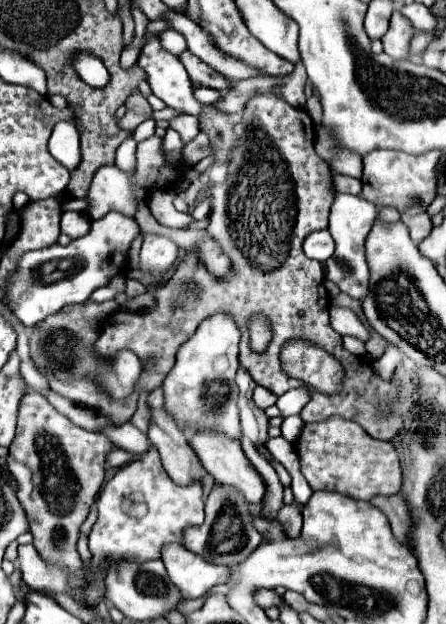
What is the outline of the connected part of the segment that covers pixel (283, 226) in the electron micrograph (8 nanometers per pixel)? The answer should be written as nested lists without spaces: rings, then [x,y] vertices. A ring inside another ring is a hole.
[[[272,94],[252,98],[244,108],[242,122],[248,132],[236,146],[238,150],[232,152],[230,176],[224,184],[218,184],[210,190],[214,208],[208,226],[208,232],[230,256],[236,272],[226,278],[214,278],[206,272],[194,254],[188,254],[180,262],[176,274],[154,292],[156,308],[152,312],[120,310],[116,316],[108,318],[100,338],[96,340],[96,350],[102,358],[110,358],[114,352],[126,348],[136,352],[140,360],[156,360],[152,372],[142,372],[128,402],[112,402],[88,380],[58,382],[52,374],[48,374],[50,388],[76,404],[104,412],[116,424],[128,422],[136,410],[140,388],[150,392],[160,386],[174,366],[178,346],[194,334],[196,326],[204,318],[226,312],[234,316],[242,330],[240,366],[250,372],[256,384],[278,396],[286,390],[304,386],[303,382],[295,378],[286,378],[280,368],[278,352],[286,340],[306,338],[340,360],[346,372],[342,390],[334,396],[326,396],[311,388],[310,402],[300,412],[304,422],[318,422],[338,414],[358,422],[372,438],[392,440],[400,430],[400,418],[382,418],[380,406],[388,404],[388,398],[394,398],[396,388],[382,380],[362,358],[344,350],[342,336],[332,330],[328,320],[330,298],[324,288],[322,264],[310,260],[302,252],[304,238],[328,226],[328,212],[336,196],[330,186],[330,168],[314,152],[314,122],[304,110],[294,108],[282,98],[274,98]],[[258,316],[268,318],[272,326],[272,342],[268,342],[268,350],[264,352],[254,352],[250,348],[248,322]]]

